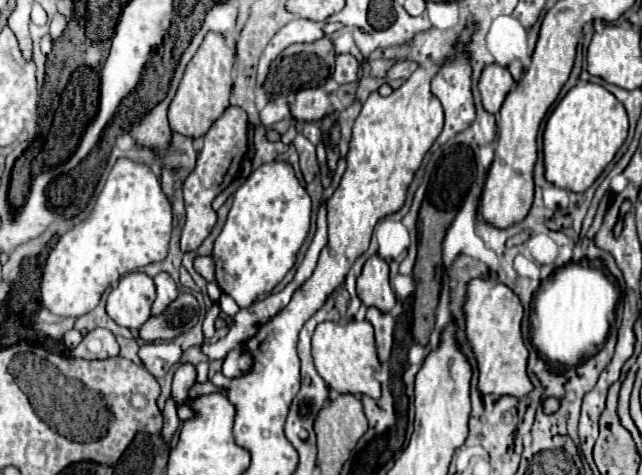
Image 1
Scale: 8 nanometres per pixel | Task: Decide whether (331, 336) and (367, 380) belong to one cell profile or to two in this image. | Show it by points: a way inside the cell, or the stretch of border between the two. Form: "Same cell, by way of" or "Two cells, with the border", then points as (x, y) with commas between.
Same cell, by way of (351, 356)

